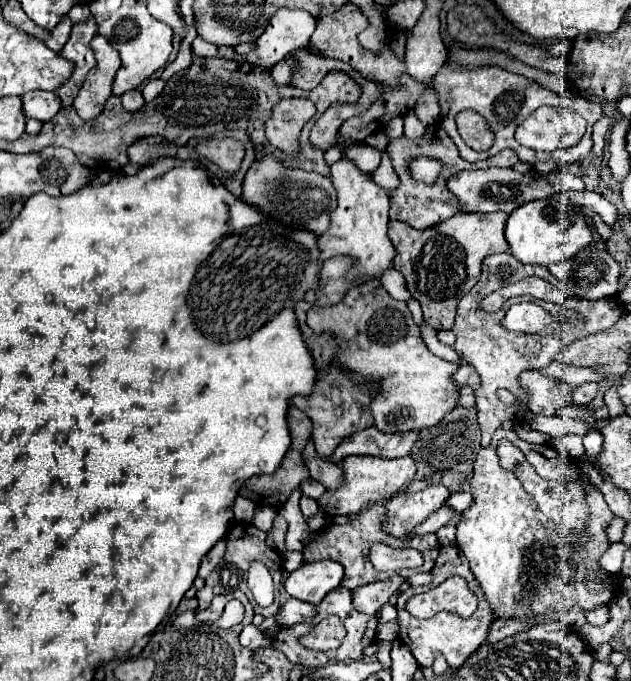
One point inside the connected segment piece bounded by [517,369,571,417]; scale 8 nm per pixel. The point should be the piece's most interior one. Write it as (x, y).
(545, 398)

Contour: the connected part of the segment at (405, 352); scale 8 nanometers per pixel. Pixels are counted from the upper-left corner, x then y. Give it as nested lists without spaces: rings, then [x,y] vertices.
[[[381,283],[351,287],[335,307],[309,309],[307,325],[315,333],[331,333],[339,341],[339,351],[333,355],[339,367],[347,367],[377,383],[369,413],[379,431],[421,431],[437,425],[445,413],[457,407],[457,385],[451,379],[457,365],[427,349],[407,305],[395,301]]]

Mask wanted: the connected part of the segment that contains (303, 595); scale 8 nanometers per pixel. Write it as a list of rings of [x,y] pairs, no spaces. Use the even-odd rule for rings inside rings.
[[[317,561],[289,573],[283,587],[291,597],[317,605],[329,591],[339,587],[341,579],[343,567],[337,561]]]

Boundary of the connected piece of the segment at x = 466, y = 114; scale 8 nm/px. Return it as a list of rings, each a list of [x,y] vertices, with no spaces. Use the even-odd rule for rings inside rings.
[[[473,110],[461,111],[455,117],[457,123],[457,131],[461,135],[461,139],[475,151],[487,151],[493,145],[493,137],[491,137],[491,129],[487,129],[487,123],[483,121],[483,117],[479,117],[479,113]]]

